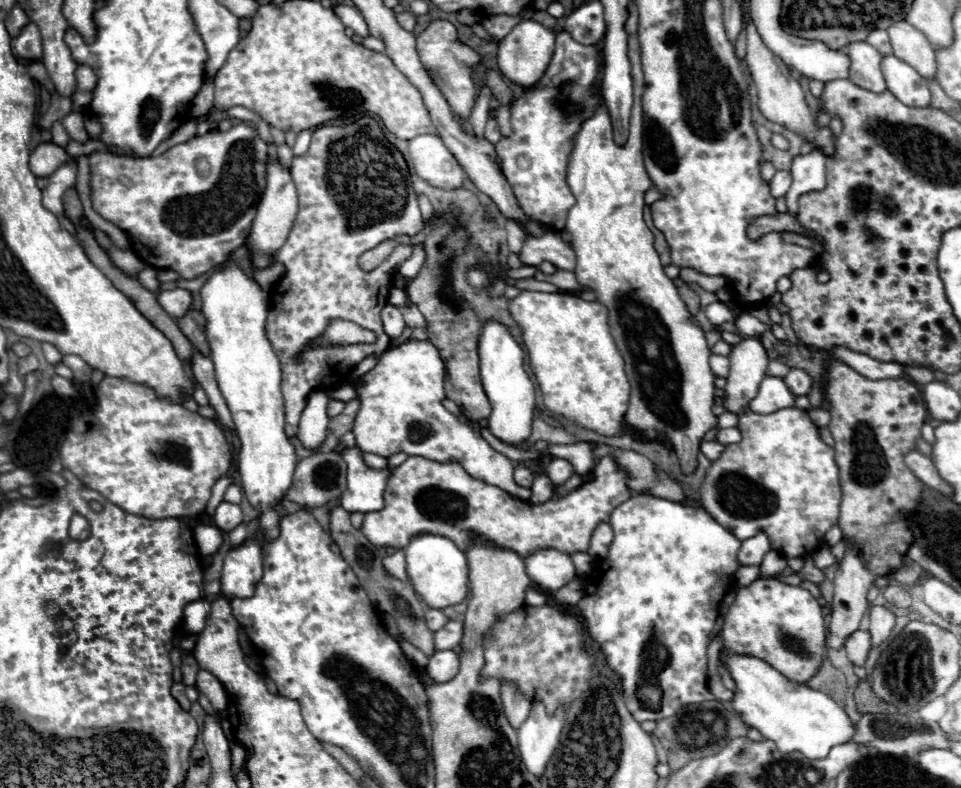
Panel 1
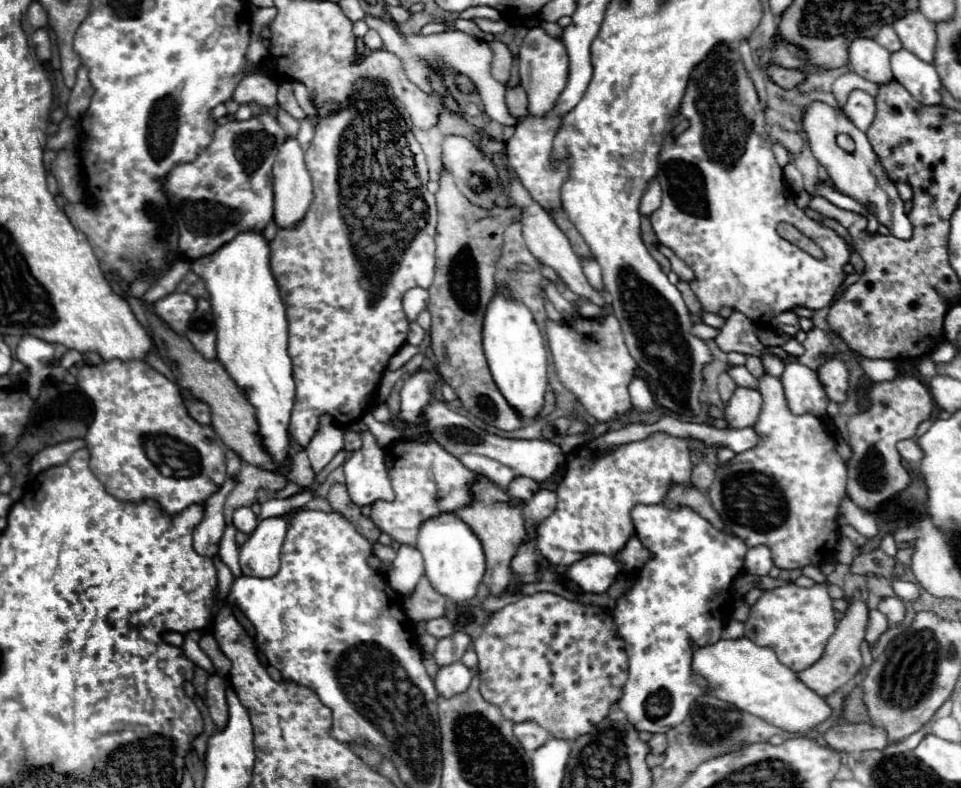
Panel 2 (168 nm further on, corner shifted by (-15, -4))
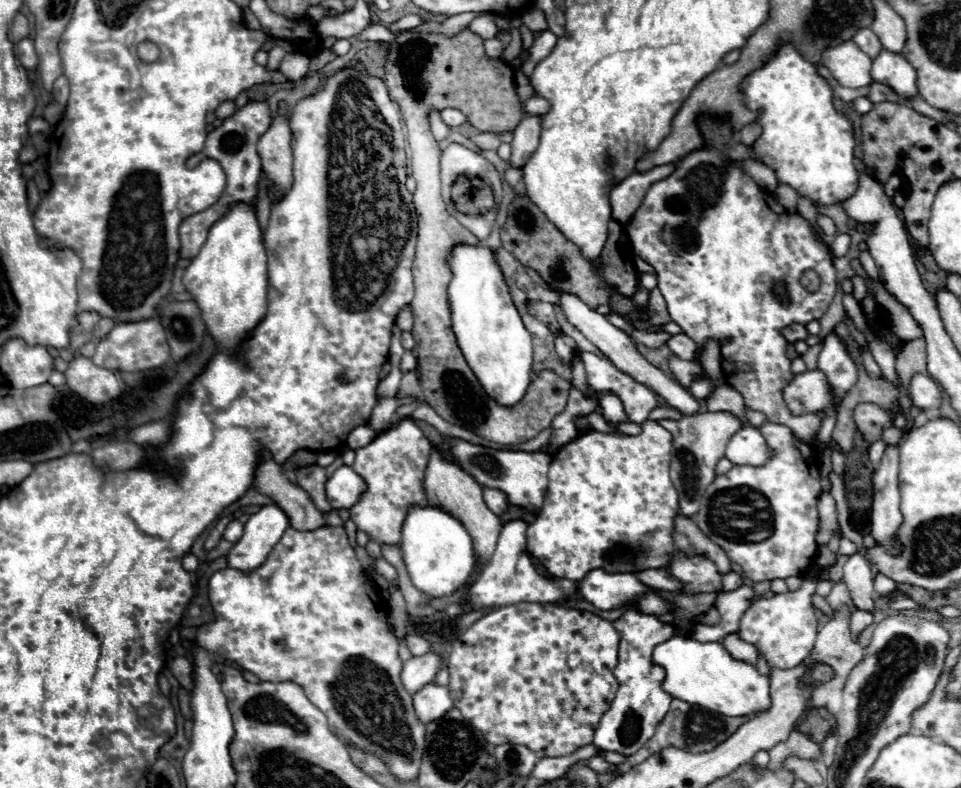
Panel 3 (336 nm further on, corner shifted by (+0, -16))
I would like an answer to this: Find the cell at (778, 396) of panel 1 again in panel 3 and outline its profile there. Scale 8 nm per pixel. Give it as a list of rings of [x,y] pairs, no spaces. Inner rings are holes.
[[[818,368],[794,376],[788,388],[784,388],[784,400],[788,408],[792,408],[792,412],[796,414],[822,412],[836,404],[830,382],[826,374]]]

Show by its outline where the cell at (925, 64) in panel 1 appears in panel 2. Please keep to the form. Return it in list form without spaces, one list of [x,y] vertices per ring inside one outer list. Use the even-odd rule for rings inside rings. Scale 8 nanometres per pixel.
[[[911,12],[911,16],[897,20],[893,24],[893,28],[899,34],[905,50],[909,50],[915,56],[919,56],[921,60],[933,64],[935,46],[937,46],[935,24],[931,24],[921,12]]]

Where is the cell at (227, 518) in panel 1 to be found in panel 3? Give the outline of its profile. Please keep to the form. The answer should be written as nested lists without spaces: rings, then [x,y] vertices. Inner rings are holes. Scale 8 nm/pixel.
[[[232,520],[232,522],[226,526],[226,530],[224,530],[224,540],[228,540],[228,542],[234,544],[236,540],[240,540],[242,530],[244,530],[244,526],[242,526],[238,520]]]

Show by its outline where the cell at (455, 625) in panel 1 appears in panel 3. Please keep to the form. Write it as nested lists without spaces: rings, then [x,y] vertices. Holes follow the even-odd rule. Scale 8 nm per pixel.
[[[432,652],[418,656],[418,658],[410,658],[404,662],[402,666],[402,684],[404,688],[414,694],[418,692],[422,686],[430,684],[436,676],[436,672],[440,670],[440,660],[436,660],[436,656],[432,656]]]

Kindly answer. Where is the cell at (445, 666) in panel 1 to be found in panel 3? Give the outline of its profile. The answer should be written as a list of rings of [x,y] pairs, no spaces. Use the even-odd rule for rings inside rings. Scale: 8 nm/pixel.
[[[430,682],[420,692],[414,694],[414,710],[418,720],[424,724],[440,720],[450,708],[452,708],[452,698],[446,686]]]

